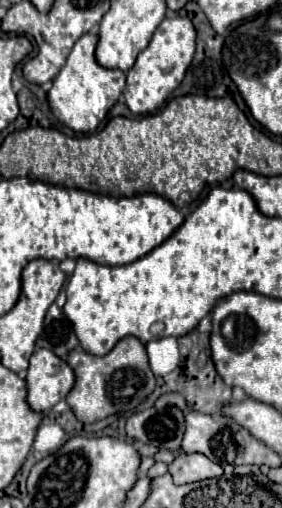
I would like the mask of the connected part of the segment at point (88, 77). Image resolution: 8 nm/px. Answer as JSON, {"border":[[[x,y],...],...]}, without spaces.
{"border":[[[83,34],[73,46],[65,66],[55,76],[49,90],[49,106],[59,122],[69,126],[75,132],[95,132],[99,122],[107,116],[109,108],[119,100],[125,90],[125,72],[119,68],[103,68],[95,60],[95,34]]]}

